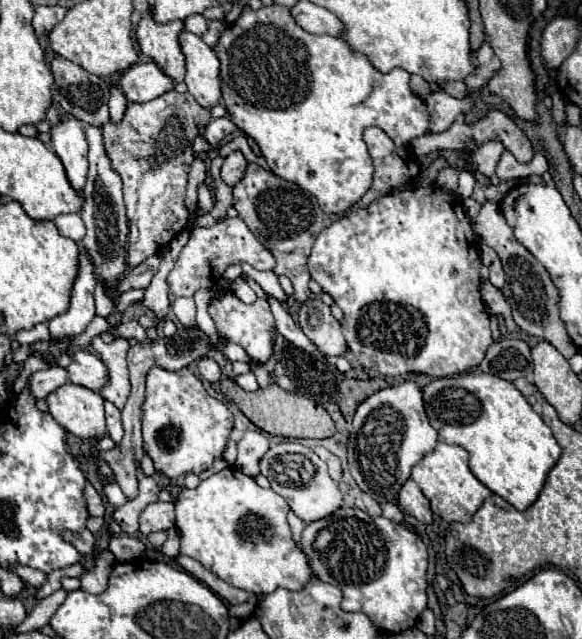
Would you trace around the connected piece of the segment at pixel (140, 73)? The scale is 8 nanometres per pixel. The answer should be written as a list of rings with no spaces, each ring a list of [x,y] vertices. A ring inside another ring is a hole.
[[[137,62],[129,70],[125,70],[115,82],[127,98],[127,104],[143,104],[155,100],[157,96],[173,90],[173,82],[153,64],[153,62]]]

